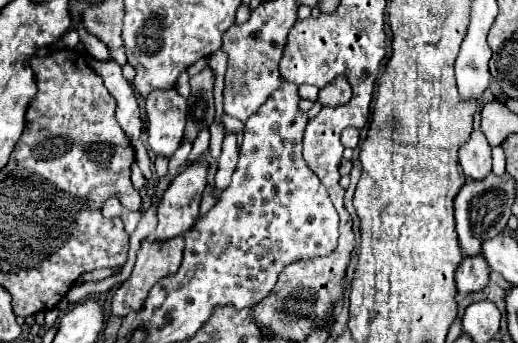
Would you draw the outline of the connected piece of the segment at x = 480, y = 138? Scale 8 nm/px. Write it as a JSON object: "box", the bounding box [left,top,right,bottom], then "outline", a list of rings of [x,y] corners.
{"box":[460,130,492,180],"outline":[[[474,130],[470,134],[470,140],[460,146],[460,166],[468,180],[482,180],[492,170],[492,156],[490,156],[490,144],[482,130]]]}

